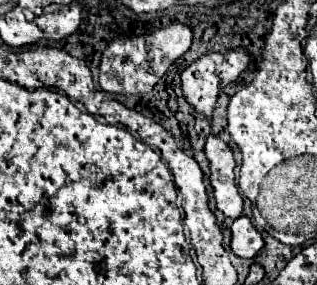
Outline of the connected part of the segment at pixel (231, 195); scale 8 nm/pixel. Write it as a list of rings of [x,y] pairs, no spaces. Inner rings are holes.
[[[210,135],[206,139],[204,153],[206,153],[208,165],[210,165],[210,185],[212,185],[216,207],[228,219],[238,219],[242,215],[242,197],[238,193],[238,187],[234,185],[232,151],[220,137]]]

